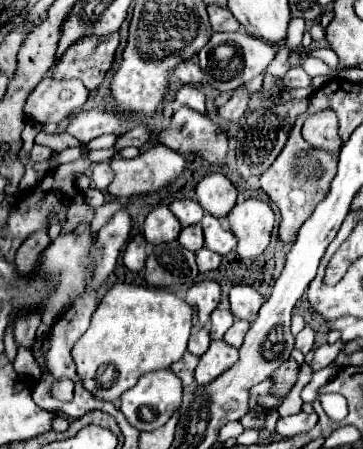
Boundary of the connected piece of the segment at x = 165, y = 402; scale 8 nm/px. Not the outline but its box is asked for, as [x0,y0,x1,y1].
[121,370,183,430]

